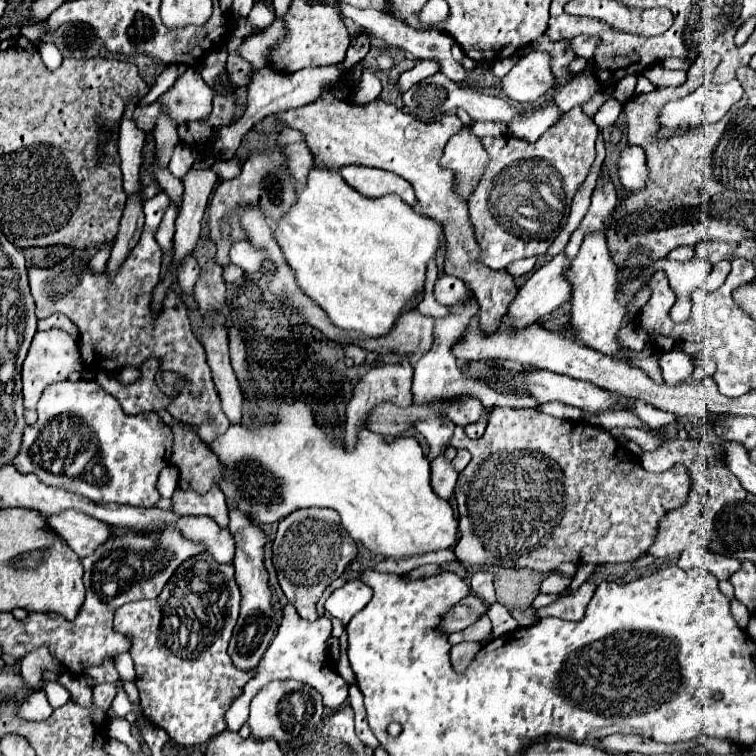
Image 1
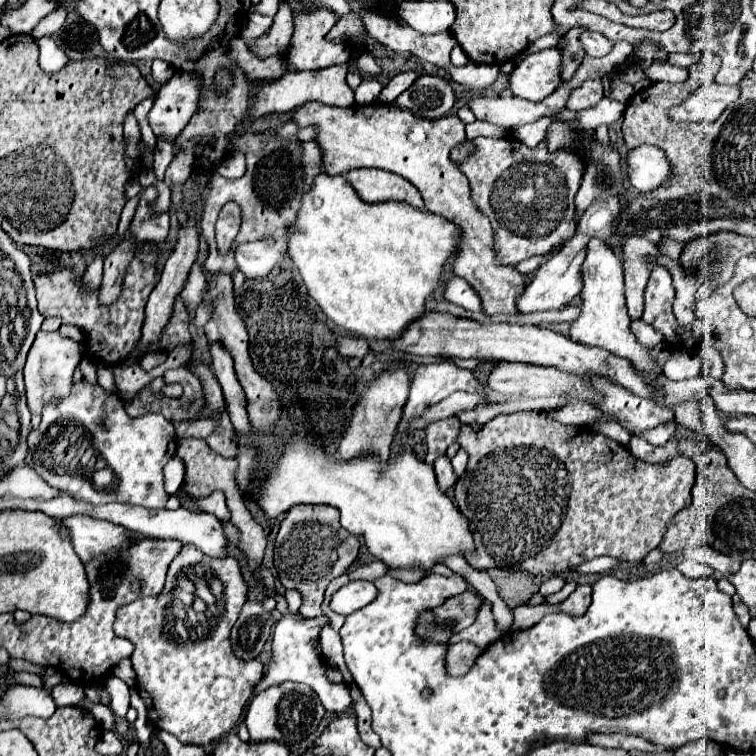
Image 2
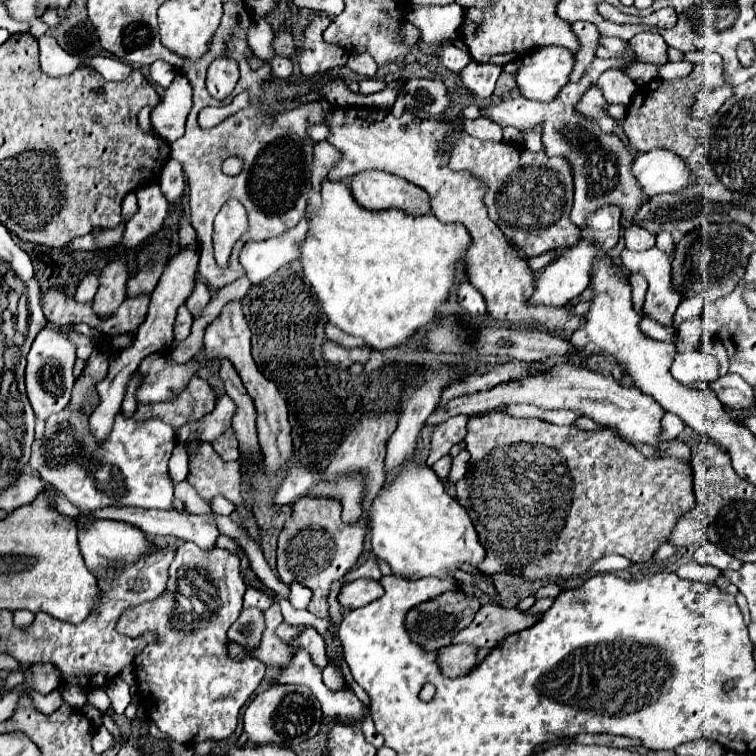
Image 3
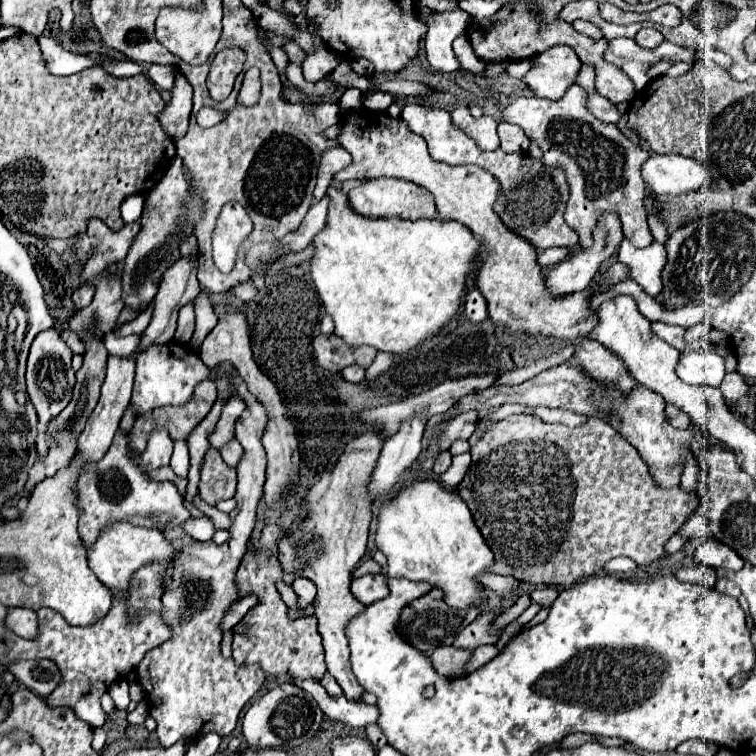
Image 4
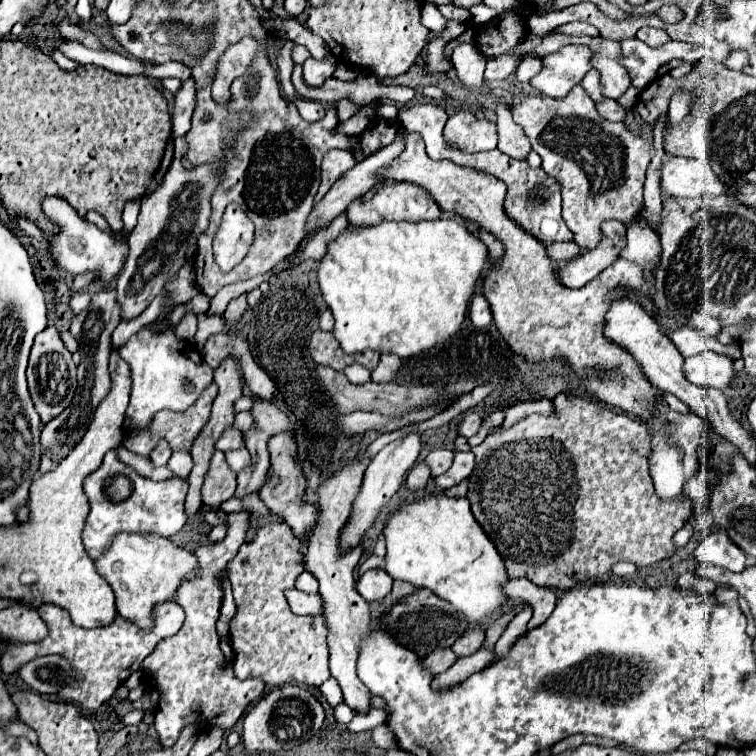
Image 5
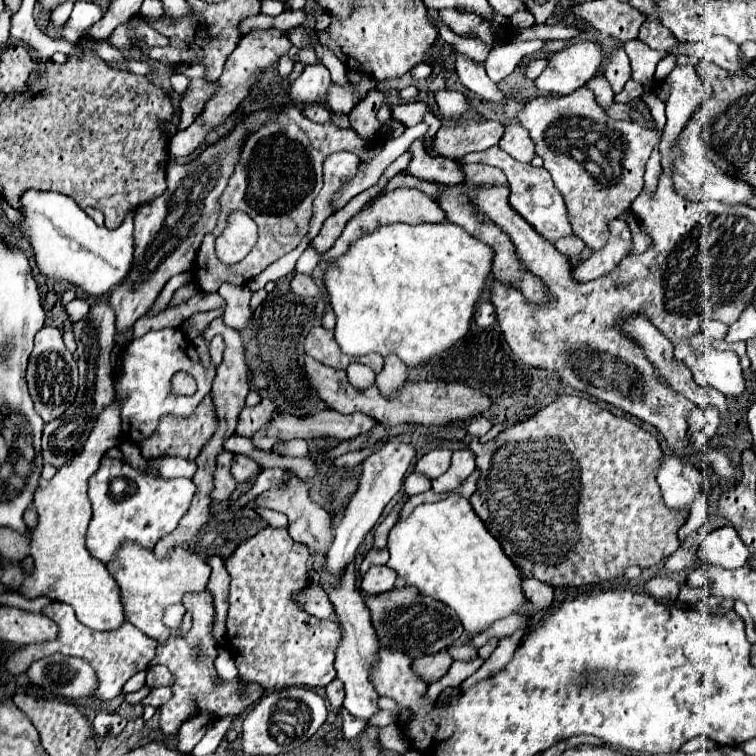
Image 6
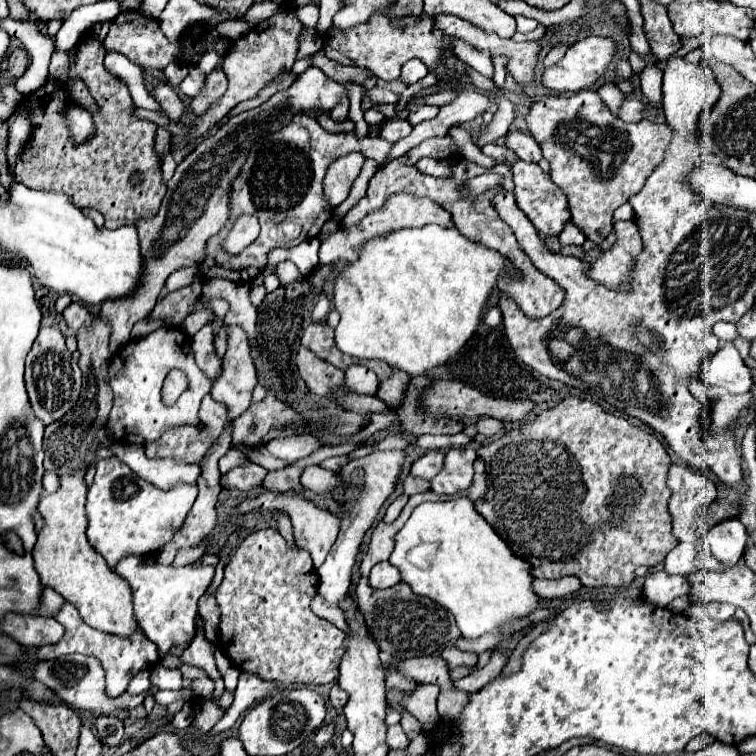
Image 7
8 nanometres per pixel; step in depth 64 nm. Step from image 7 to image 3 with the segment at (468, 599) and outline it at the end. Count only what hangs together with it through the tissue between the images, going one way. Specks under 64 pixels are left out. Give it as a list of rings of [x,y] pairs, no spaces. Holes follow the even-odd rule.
[[[406,468],[388,488],[382,488],[382,492],[374,498],[370,506],[370,520],[368,526],[372,530],[372,550],[376,556],[384,558],[392,574],[404,576],[408,580],[418,580],[424,576],[434,576],[440,580],[450,580],[458,590],[458,580],[452,576],[454,570],[460,570],[460,566],[470,564],[478,568],[480,562],[486,558],[486,550],[480,544],[478,532],[474,530],[474,524],[468,516],[468,512],[444,490],[438,476],[432,472],[432,468]]]

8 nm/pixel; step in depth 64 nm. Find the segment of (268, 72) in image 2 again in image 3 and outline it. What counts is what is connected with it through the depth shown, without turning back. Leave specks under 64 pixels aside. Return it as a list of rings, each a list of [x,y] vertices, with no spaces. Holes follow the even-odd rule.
[[[276,56],[276,58],[268,60],[268,62],[270,62],[270,66],[274,70],[274,76],[278,80],[290,80],[294,76],[294,64],[292,64],[292,60],[288,60],[284,56]]]

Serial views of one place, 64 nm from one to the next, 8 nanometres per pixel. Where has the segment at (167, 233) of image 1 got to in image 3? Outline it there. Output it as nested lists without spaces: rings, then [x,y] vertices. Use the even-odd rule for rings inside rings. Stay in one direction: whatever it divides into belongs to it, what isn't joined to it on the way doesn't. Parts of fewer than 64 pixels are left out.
[[[152,184],[148,188],[136,190],[140,212],[126,224],[120,240],[120,248],[116,246],[114,252],[130,250],[144,242],[144,238],[152,236],[152,232],[158,232],[164,226],[164,218],[168,214],[168,202],[164,200],[158,184]]]

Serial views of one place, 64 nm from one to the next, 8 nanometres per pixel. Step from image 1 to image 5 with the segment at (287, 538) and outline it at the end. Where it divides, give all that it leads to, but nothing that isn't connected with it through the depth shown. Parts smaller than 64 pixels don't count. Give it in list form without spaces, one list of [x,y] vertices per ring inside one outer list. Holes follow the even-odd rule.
[[[364,452],[356,456],[358,462],[348,462],[342,470],[338,470],[332,478],[328,478],[318,488],[318,508],[320,508],[320,524],[316,524],[316,532],[312,536],[304,538],[304,556],[306,556],[306,568],[312,570],[312,574],[320,582],[320,596],[324,600],[324,620],[330,628],[330,672],[338,680],[344,702],[356,710],[356,712],[368,712],[370,710],[370,698],[372,692],[366,688],[366,684],[358,678],[356,664],[360,656],[360,644],[364,642],[364,636],[370,636],[370,604],[356,592],[354,582],[354,566],[360,560],[362,546],[356,546],[354,550],[346,552],[344,556],[338,556],[338,534],[344,526],[344,520],[348,520],[348,512],[352,508],[352,500],[356,498],[356,492],[360,490],[364,468],[368,466],[368,460]]]

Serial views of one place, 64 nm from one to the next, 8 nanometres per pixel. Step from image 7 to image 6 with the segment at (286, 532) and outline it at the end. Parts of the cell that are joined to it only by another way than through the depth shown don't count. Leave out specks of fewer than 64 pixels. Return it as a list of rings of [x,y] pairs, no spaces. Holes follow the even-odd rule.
[[[251,505],[251,507],[261,518],[265,519],[271,526],[279,528],[288,527],[288,518],[284,514],[271,509],[256,508],[253,505]]]

